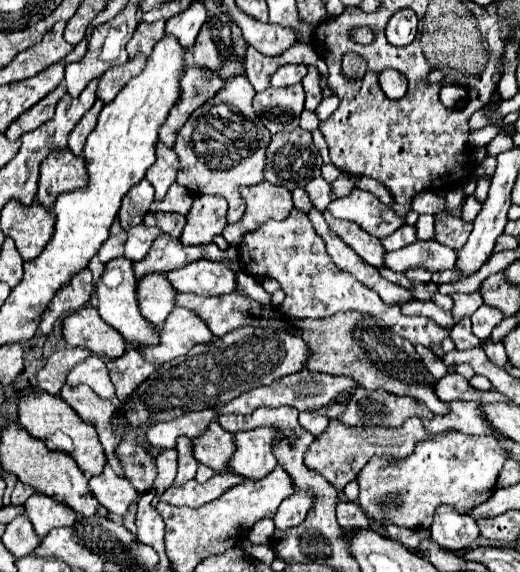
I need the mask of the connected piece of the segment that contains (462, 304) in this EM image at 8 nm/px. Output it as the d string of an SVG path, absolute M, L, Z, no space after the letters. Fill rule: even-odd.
M455 292L455 294L451 294L451 298L455 302L455 306L453 306L455 320L459 320L463 316L471 316L483 304L483 300L481 300L481 296L477 292L473 292L473 294L459 294L459 292Z

